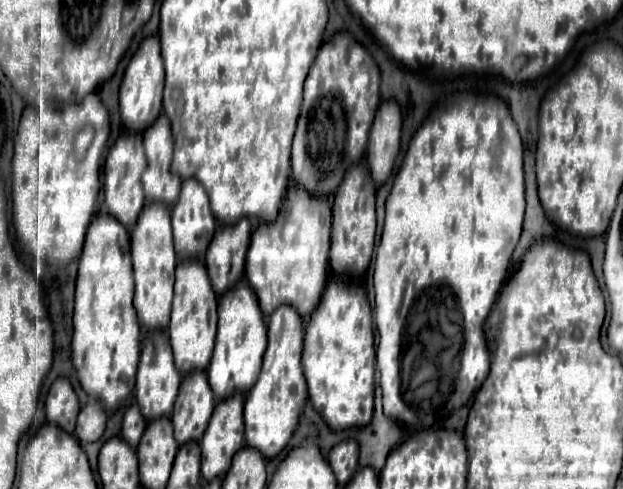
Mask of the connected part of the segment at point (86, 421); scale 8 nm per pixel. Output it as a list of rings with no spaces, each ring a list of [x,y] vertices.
[[[90,402],[78,414],[76,438],[82,442],[94,442],[102,436],[104,426],[106,426],[106,410],[102,408],[100,402]]]

